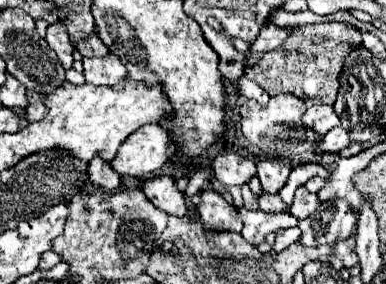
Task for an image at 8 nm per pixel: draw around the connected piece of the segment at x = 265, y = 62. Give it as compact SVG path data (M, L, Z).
M315 23L297 27L285 45L277 51L267 51L253 69L247 69L247 77L259 83L269 95L291 93L307 103L307 107L319 103L335 103L339 89L339 73L345 53L361 45L361 35L349 23Z

